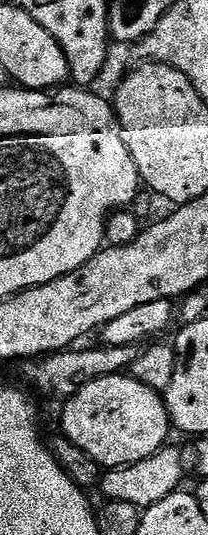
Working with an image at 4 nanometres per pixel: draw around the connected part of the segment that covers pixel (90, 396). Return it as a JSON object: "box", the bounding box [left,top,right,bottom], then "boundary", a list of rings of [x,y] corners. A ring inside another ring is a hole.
{"box":[61,375,172,471],"boundary":[[[129,375],[97,377],[83,385],[63,405],[66,406],[62,409],[61,432],[79,454],[87,453],[106,471],[147,461],[167,444],[166,436],[172,433],[165,400]]]}

